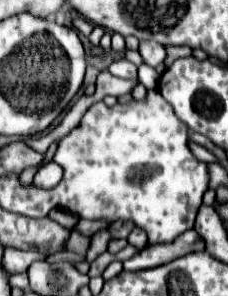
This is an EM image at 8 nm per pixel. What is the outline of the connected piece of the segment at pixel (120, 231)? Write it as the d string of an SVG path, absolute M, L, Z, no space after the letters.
M113 222L109 226L109 232L113 238L127 238L131 230L133 230L133 222Z

